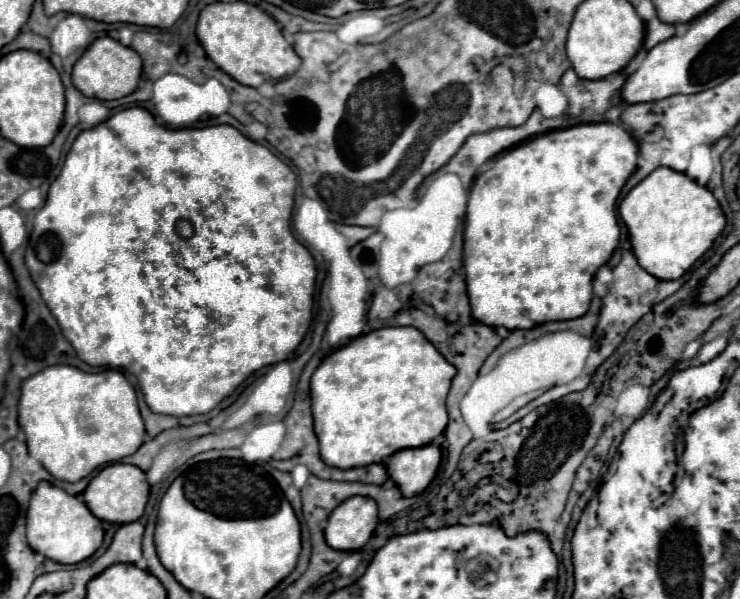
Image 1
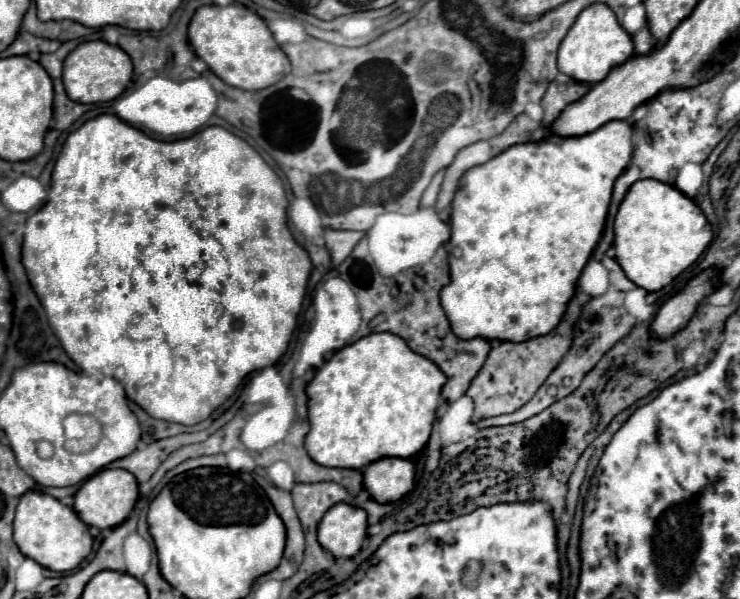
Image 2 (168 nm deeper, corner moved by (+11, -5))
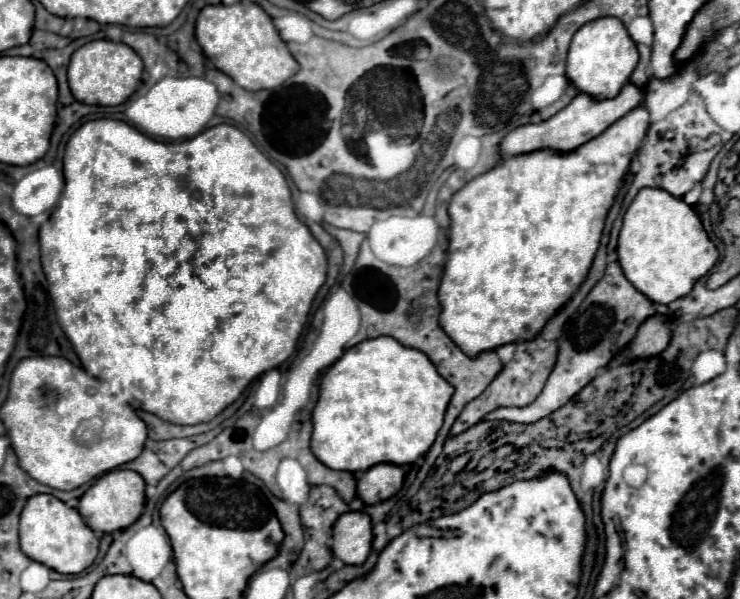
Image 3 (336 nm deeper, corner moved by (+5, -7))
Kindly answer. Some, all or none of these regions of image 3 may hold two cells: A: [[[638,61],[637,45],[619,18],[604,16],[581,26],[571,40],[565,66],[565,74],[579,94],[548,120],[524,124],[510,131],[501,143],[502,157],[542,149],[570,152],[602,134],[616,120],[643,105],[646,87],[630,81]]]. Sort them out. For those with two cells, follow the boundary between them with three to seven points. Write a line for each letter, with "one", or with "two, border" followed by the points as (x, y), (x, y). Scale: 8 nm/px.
A: two, border (629, 81), (614, 97), (595, 98), (588, 93), (579, 93)

